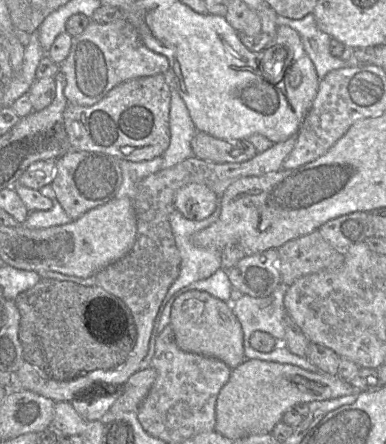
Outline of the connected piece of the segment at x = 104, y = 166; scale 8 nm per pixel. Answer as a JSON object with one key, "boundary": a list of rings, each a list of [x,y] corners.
{"boundary":[[[70,150],[55,160],[51,186],[65,213],[76,220],[84,213],[115,198],[122,182],[119,160],[98,152]]]}

